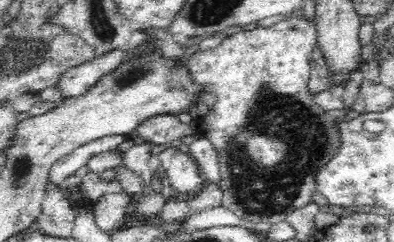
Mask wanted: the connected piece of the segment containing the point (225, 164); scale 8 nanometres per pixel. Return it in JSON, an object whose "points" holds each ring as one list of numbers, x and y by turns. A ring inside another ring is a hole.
{"points":[[288,16,287,20,282,20,278,24,267,28,261,28,258,26,249,27,246,30,238,30,232,35,227,36,216,48,211,50,204,50,204,52,195,52,190,58,188,63,190,73,192,77,206,85,206,89,210,94,214,94,217,100,210,108,204,109,201,117,198,119,199,134,206,136,216,146,216,152,220,153,219,171,221,174,220,186,223,192,223,207,234,212,242,220,250,220,250,222,268,222,271,225,276,222,282,222,286,220,290,212,294,212,297,208,306,206,312,201,312,195,315,190,315,174,318,169,324,166,333,156,335,150,340,143,340,137,338,137,338,129,336,129,336,122,340,122,341,119,336,119,330,115,320,106,318,106,312,99,312,95,308,91,308,78,310,76,310,61,312,60,312,54,316,50,316,44,318,39,317,25,315,20,308,20,306,16,292,17]]}

